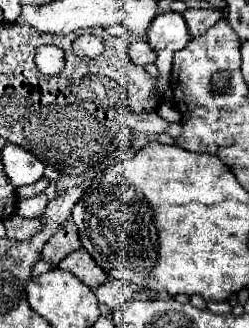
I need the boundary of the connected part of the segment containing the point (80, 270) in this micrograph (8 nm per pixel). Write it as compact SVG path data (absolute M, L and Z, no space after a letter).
M83 247L79 251L73 251L71 255L63 257L57 267L73 273L91 289L95 289L107 281L107 273L91 259L91 255L87 255L87 251L83 251Z

